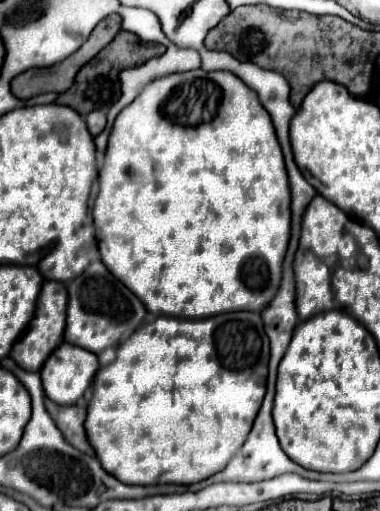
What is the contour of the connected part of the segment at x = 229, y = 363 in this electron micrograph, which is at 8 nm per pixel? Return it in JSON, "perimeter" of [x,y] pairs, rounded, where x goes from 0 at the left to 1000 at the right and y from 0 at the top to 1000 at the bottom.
{"perimeter":[[[603,611],[603,614],[576,614],[561,622],[534,622],[534,626],[482,626],[482,622],[450,622],[450,618],[418,618],[408,630],[392,630],[371,642],[361,642],[313,681],[308,681],[308,701],[287,716],[271,716],[255,736],[250,736],[250,767],[245,783],[229,802],[229,822],[224,822],[224,841],[234,849],[234,865],[250,877],[266,912],[287,920],[308,939],[329,947],[508,947],[524,939],[539,939],[592,916],[603,900],[618,892],[618,885],[639,873],[650,861],[650,849],[661,845],[666,822],[687,798],[692,775],[697,775],[697,755],[703,755],[703,720],[708,720],[708,661],[692,646],[692,626],[687,614],[676,611]]]}

